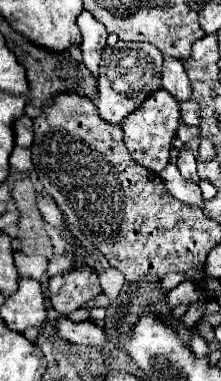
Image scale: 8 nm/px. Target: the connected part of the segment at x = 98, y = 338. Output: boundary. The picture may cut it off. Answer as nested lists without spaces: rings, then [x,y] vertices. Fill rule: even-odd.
[[[62,317],[58,321],[58,335],[74,345],[90,345],[90,347],[104,347],[108,341],[104,327],[90,319],[74,323],[68,317]]]

